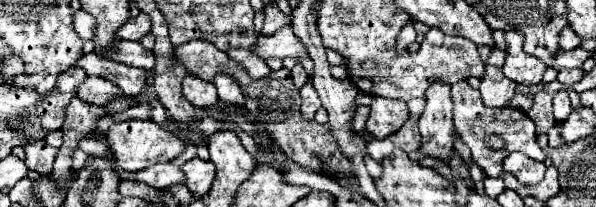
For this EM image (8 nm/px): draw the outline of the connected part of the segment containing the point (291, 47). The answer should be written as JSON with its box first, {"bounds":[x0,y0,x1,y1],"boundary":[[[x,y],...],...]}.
{"bounds":[251,25,307,59],"boundary":[[[285,25],[279,31],[275,31],[273,35],[265,37],[259,35],[255,47],[251,49],[255,55],[261,55],[261,59],[301,59],[307,55],[307,47],[303,47],[301,39],[293,35],[291,27]]]}

